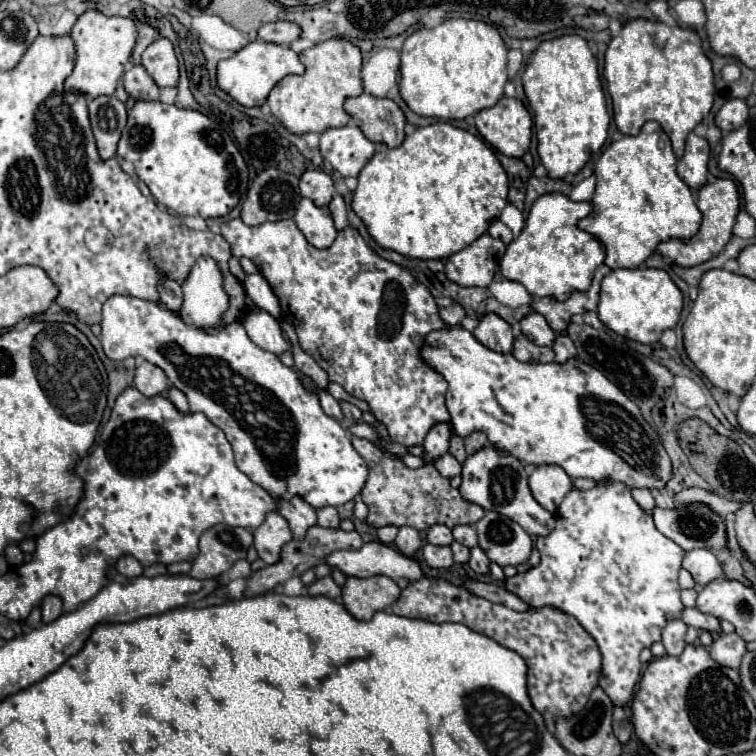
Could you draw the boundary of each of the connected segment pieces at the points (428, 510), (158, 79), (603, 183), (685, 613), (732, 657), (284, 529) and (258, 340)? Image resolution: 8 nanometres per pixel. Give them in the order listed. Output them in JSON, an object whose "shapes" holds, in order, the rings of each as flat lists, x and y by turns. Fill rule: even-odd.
{"shapes":[[[352,437,352,447,362,455,366,461,370,475,362,489,362,501,368,507,366,523,372,527,414,527,418,531,426,531,432,525,474,525,484,517,484,509,478,509,478,505,470,505,468,501,462,501,458,497,458,489,450,487,450,479,442,477,434,465,424,465,420,469,410,469,402,461,386,457,372,441]],[[168,39,154,41,144,53,142,53,142,65,154,79,154,83,164,87,176,87,178,83,178,59,174,53,174,47]],[[648,121,638,135,624,135,622,139,610,143,598,161,594,163,596,189,592,197,592,213,578,221,578,229,594,235,606,251,604,263,610,269,636,269,640,267,658,247,658,243,668,239,688,241,700,229,702,215,688,185,676,173,676,157,668,135,656,121]],[[684,607,684,609,682,609,682,621,684,621,686,625,692,625,692,627,696,627,696,629,704,629,704,631,710,631,710,633,720,629,720,619,710,617,710,615,706,615,706,613,700,613,696,607,692,607,692,609]],[[736,633,720,635,710,647,710,657,714,661,718,661,720,665,730,667,730,669,740,667,740,661,742,661,744,653,746,653,746,643]],[[276,511,268,513,266,521,258,529,254,529,254,547,258,551,258,557,268,565,280,561,280,551,288,541,292,541,288,521]],[[256,311,248,313,242,321,248,337,264,351,270,351,274,355,280,355,284,351,290,351,290,343,284,339,282,327,276,317,272,317,268,311]]]}

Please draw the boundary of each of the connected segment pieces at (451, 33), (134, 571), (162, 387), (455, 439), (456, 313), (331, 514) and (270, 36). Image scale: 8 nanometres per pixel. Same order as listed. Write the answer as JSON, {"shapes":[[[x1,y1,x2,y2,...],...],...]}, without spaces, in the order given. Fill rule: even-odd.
{"shapes":[[[448,19,432,29,414,31,400,51,400,97,420,117,466,119,496,105,506,85,506,45,496,27,472,19]],[[130,555,120,557,118,563,116,563,116,569,124,577,138,577,138,575,142,575,142,565,134,557,130,557]],[[140,361,138,367,136,367,134,387,146,397,160,395,168,389,166,373,162,373,162,369,158,369,156,365,150,365,148,361]],[[452,433,450,437,450,455,454,455,460,463,466,461,466,451,464,451,464,439,458,437,456,433]],[[456,305,452,311,446,311,446,309,440,309,440,317,442,317,442,321,446,321,450,327,458,327,460,325,460,321,464,319,464,309,460,307,460,305]],[[322,507,316,513,318,513,318,525,320,527,324,527,324,529,338,529,340,517,338,517,338,511,334,507]],[[274,21,274,23,266,23,262,25,262,29,258,31,258,37,262,41,268,43,278,43,278,45,288,45,292,41,296,41,300,37,302,29,296,23,288,23,288,21]]]}

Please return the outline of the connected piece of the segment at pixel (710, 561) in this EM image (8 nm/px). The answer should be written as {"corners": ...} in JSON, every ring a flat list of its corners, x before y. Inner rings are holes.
{"corners":[[692,549,684,553,682,567,694,577,696,583,708,585,716,577,722,577,720,561,706,549]]}

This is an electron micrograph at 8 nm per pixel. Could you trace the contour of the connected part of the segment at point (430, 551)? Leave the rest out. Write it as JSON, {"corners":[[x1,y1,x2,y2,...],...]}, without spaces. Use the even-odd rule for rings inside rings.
{"corners":[[426,543,422,549,422,555,424,555,426,565,434,569,448,569,454,563,450,547,436,547,436,545]]}

